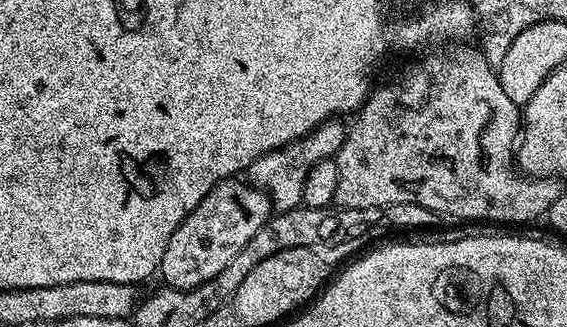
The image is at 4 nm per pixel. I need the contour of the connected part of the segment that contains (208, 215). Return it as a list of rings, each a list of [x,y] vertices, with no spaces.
[[[237,177],[225,178],[224,181],[217,182],[212,188],[212,192],[208,192],[208,196],[204,196],[204,200],[200,200],[200,204],[196,204],[196,208],[191,214],[186,215],[185,220],[180,224],[180,228],[176,228],[176,232],[172,232],[172,240],[168,240],[168,248],[164,248],[160,278],[163,278],[172,289],[182,290],[178,292],[196,290],[206,282],[215,281],[219,277],[217,274],[225,275],[230,269],[231,262],[241,255],[238,253],[258,233],[263,233],[264,227],[271,217],[270,197],[257,186],[245,180],[239,180]]]

